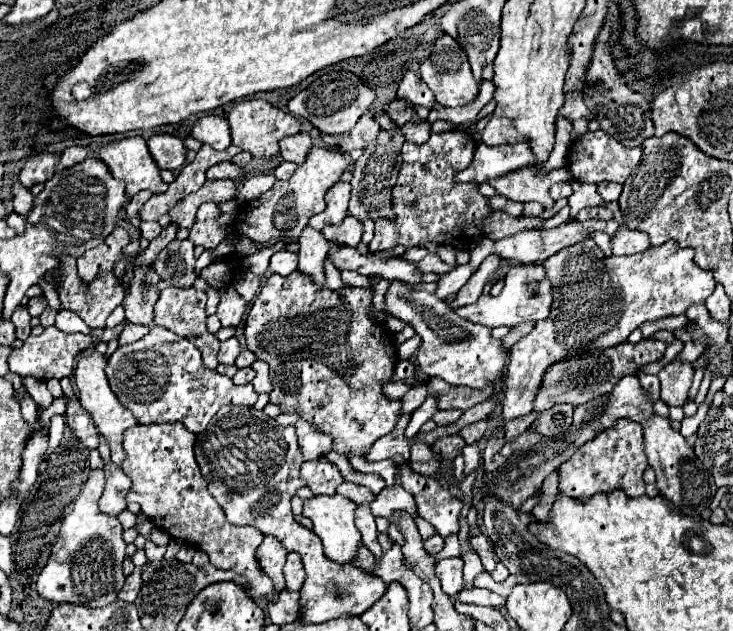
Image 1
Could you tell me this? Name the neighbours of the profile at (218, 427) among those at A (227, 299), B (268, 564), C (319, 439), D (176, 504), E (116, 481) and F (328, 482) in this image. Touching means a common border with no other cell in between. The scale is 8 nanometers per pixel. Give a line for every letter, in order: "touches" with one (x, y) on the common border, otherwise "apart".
A: apart
B: touches (279, 541)
C: touches (298, 443)
D: touches (215, 498)
E: apart
F: touches (299, 474)

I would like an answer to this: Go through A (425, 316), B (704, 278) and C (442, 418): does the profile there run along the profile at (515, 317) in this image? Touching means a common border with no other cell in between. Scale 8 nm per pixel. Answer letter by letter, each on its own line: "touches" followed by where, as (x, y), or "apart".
A: touches (471, 321)
B: touches (550, 292)
C: apart

